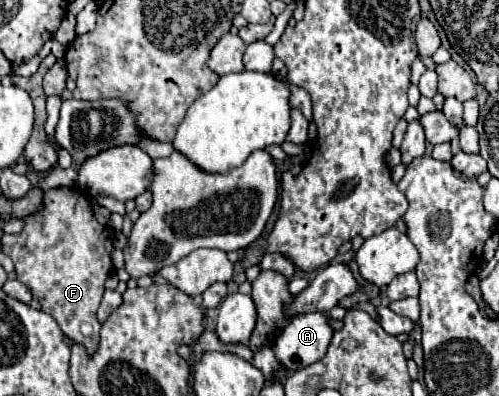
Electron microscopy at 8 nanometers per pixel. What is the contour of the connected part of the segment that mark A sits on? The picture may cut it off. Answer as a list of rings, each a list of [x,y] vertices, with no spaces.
[[[323,312],[295,316],[273,344],[277,360],[287,370],[301,370],[321,360],[333,338],[329,320]]]

